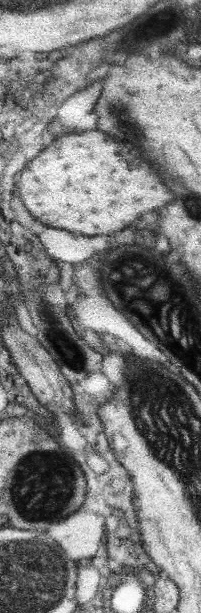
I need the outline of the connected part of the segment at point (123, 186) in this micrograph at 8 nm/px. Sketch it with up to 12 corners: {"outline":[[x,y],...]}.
{"outline":[[100,131],[56,137],[20,173],[46,227],[124,229],[172,193]]}

